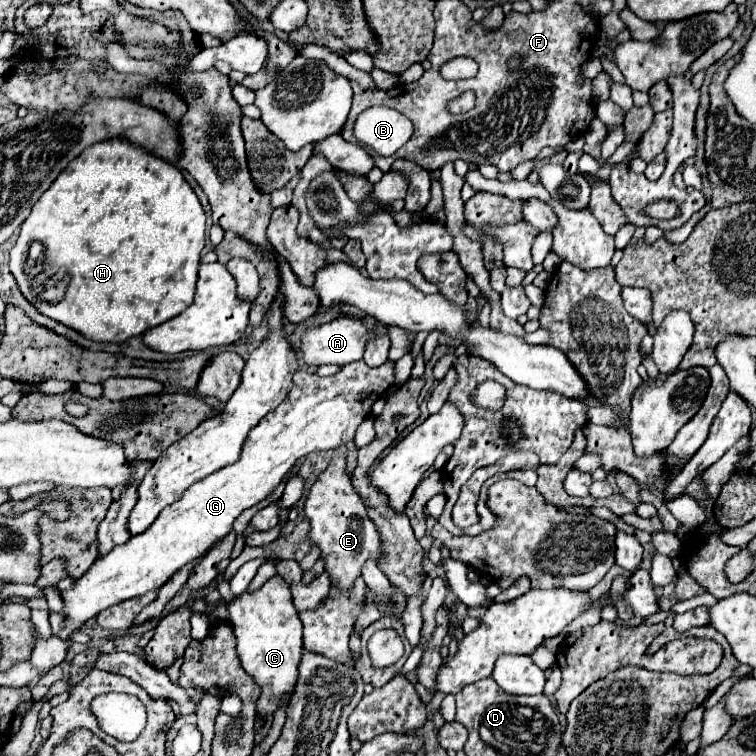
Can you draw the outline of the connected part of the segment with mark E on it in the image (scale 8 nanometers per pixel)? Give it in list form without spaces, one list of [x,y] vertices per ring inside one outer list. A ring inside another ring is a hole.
[[[333,452],[329,468],[317,476],[303,506],[305,520],[309,524],[307,538],[321,550],[321,560],[325,562],[331,588],[339,590],[351,590],[355,580],[361,576],[363,564],[367,560],[379,564],[383,556],[381,536],[375,528],[375,522],[371,522],[371,518],[367,516],[367,506],[363,504],[363,498],[357,494],[351,478],[345,472],[345,462],[347,458],[343,452]]]

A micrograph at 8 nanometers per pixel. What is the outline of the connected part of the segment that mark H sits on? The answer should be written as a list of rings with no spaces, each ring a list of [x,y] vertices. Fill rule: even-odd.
[[[105,140],[71,160],[49,190],[37,200],[29,218],[21,224],[21,236],[11,250],[9,266],[25,298],[45,316],[51,316],[97,342],[125,342],[131,336],[143,334],[145,330],[175,318],[193,302],[203,246],[205,212],[181,170],[167,160],[159,160],[159,156],[143,152],[143,148],[127,144],[127,140]],[[31,240],[43,244],[47,264],[63,276],[63,280],[55,280],[63,288],[63,300],[55,300],[55,304],[39,300],[39,288],[31,284],[31,276],[27,276],[23,268]]]

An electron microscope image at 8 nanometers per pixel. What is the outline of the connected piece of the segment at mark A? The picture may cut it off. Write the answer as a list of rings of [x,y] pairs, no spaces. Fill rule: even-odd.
[[[337,318],[333,322],[327,324],[319,324],[313,328],[307,328],[301,336],[301,346],[299,346],[299,354],[303,358],[303,362],[307,366],[319,368],[323,364],[349,364],[353,360],[363,358],[363,350],[365,350],[365,342],[369,340],[369,334],[363,328],[361,320],[349,320],[349,318]]]

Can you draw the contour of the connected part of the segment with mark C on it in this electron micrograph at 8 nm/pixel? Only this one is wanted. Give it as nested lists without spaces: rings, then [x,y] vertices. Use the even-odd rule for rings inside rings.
[[[281,576],[269,578],[261,588],[253,592],[243,592],[227,602],[229,620],[237,638],[237,654],[241,666],[255,682],[263,688],[257,700],[257,712],[273,714],[279,706],[279,700],[285,692],[293,692],[297,682],[297,666],[301,662],[301,620],[297,608],[293,606],[291,588]]]

